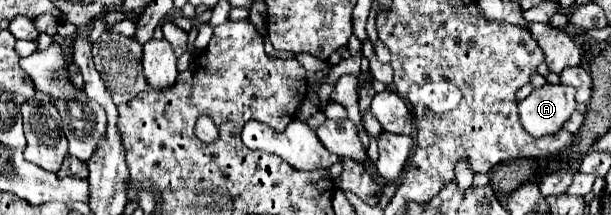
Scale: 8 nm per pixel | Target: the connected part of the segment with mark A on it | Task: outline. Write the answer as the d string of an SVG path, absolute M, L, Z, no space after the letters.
M564 84L534 88L530 96L518 102L520 124L534 138L556 134L576 110L574 94L576 90Z

